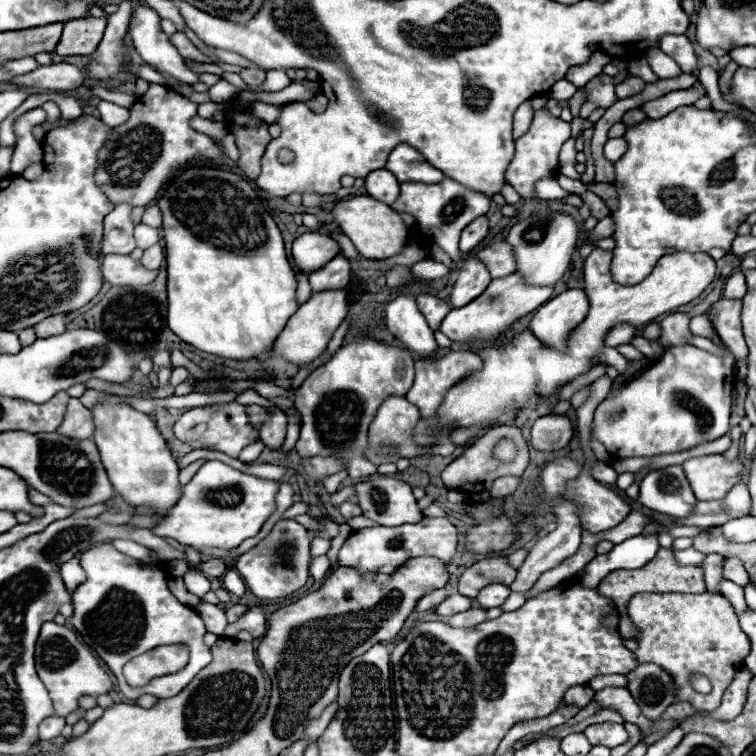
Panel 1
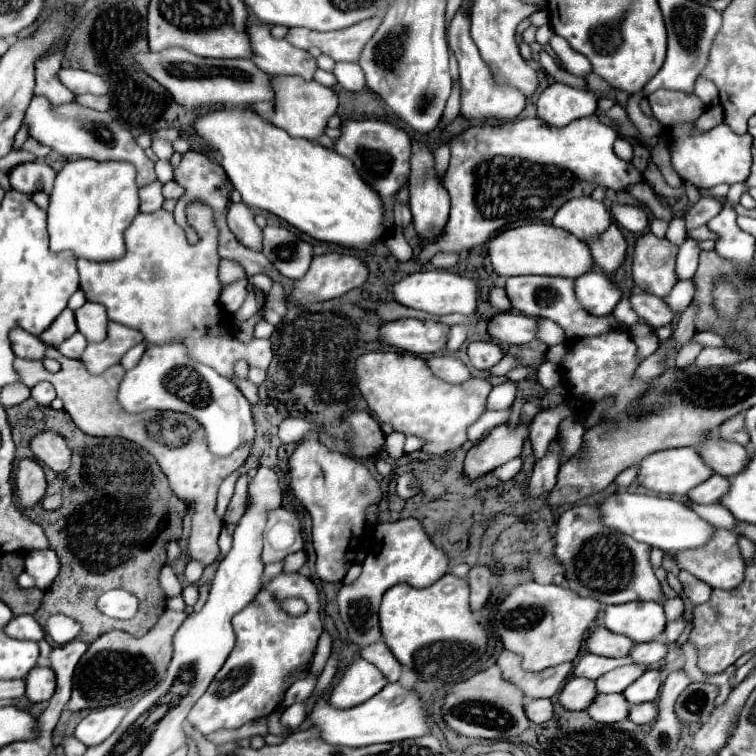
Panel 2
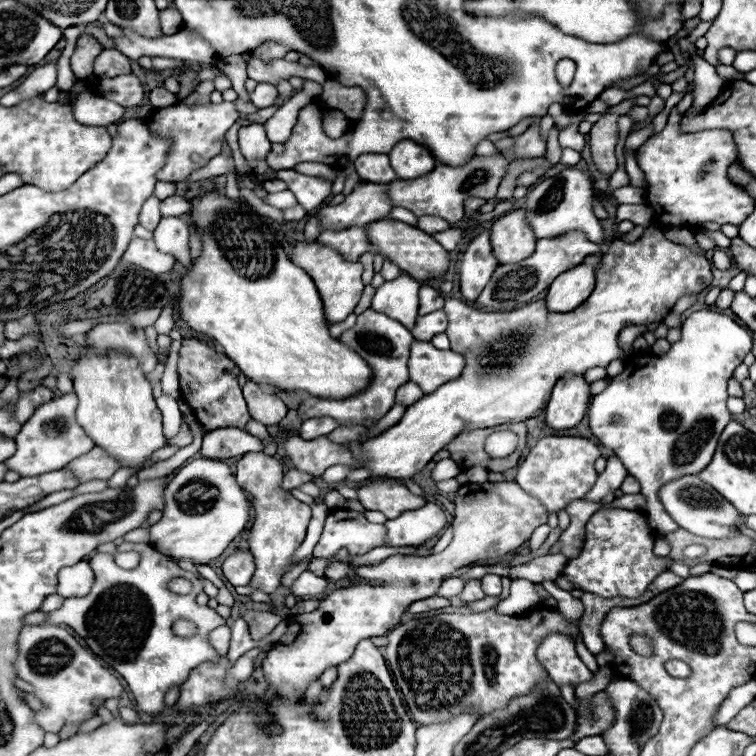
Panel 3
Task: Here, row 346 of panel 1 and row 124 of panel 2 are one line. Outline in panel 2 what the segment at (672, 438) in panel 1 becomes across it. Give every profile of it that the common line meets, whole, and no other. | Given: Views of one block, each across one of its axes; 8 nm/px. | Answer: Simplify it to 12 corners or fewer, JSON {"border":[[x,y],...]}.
{"border":[[670,126],[672,168],[696,188],[744,182],[752,138]]}

